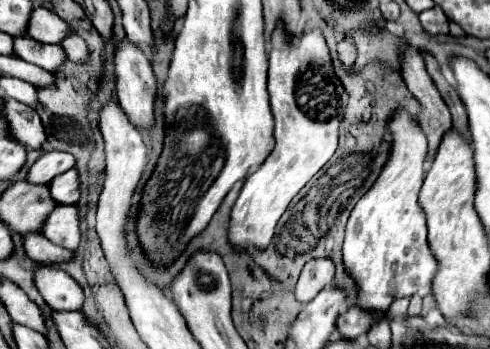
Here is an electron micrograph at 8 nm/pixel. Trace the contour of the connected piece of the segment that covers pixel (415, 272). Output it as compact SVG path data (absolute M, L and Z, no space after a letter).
M406 109L392 113L388 131L392 135L390 157L374 185L352 209L342 249L344 265L358 285L358 305L366 311L384 313L388 313L396 297L412 297L422 287L428 289L438 269L432 249L428 249L428 229L418 201L420 185L426 177L428 139L420 129L418 117L412 117Z

